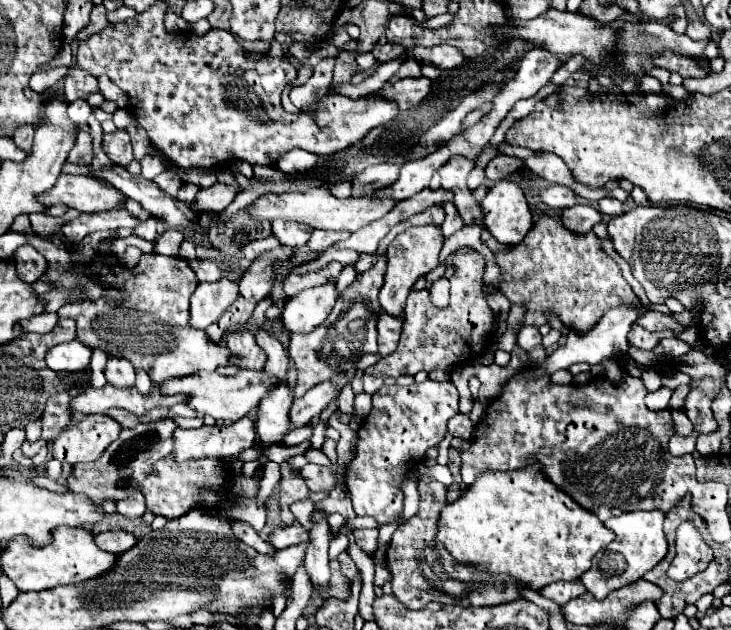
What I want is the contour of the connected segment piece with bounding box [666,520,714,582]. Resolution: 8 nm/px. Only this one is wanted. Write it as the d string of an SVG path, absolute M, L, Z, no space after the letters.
M684 520L676 530L676 556L666 574L676 582L684 582L704 572L712 560L714 550L704 542L694 522Z

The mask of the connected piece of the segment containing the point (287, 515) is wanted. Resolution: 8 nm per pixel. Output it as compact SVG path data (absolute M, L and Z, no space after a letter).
M286 462L280 464L282 480L280 480L279 510L282 521L295 520L290 508L297 501L306 500L310 492L304 478L298 470L290 468Z

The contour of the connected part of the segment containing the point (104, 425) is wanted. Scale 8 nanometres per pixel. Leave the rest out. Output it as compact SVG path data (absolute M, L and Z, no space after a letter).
M90 414L84 420L64 428L52 442L50 454L62 464L94 462L102 456L110 442L118 438L120 424L104 414Z

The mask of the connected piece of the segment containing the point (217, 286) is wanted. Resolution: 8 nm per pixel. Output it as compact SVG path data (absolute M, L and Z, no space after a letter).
M226 278L210 284L198 284L190 300L188 324L198 330L208 328L236 300L236 296L238 296L238 286Z

